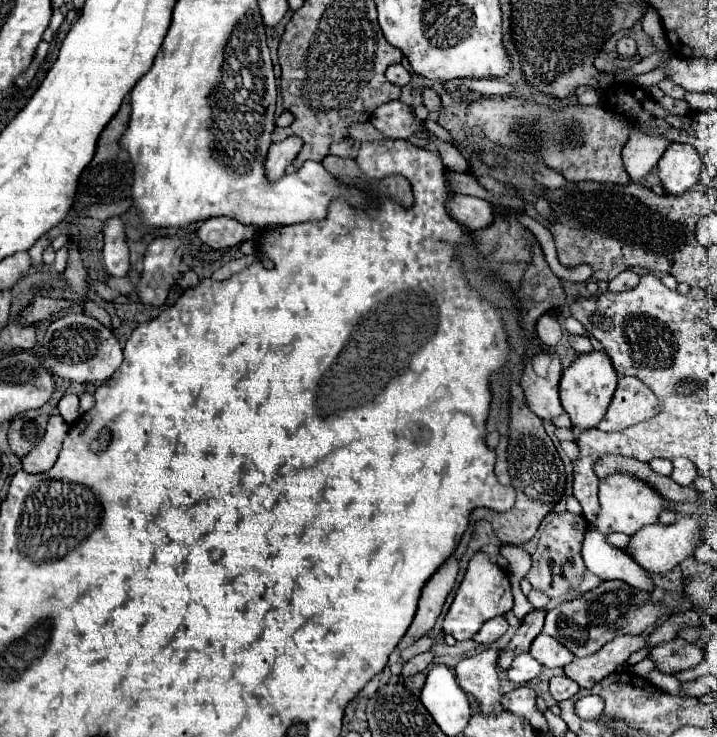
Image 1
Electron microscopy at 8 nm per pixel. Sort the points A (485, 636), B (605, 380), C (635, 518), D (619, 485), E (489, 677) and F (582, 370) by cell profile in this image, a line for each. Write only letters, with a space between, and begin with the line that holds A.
A
B F
C D
E

